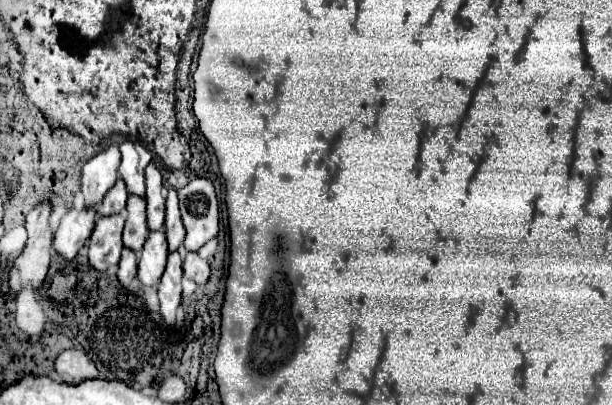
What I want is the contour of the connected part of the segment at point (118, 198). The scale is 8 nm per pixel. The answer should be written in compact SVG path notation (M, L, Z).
M119 179L113 189L107 191L107 195L103 197L97 213L99 215L115 215L115 213L121 213L125 209L125 203L127 203L127 191L125 191L125 183Z

